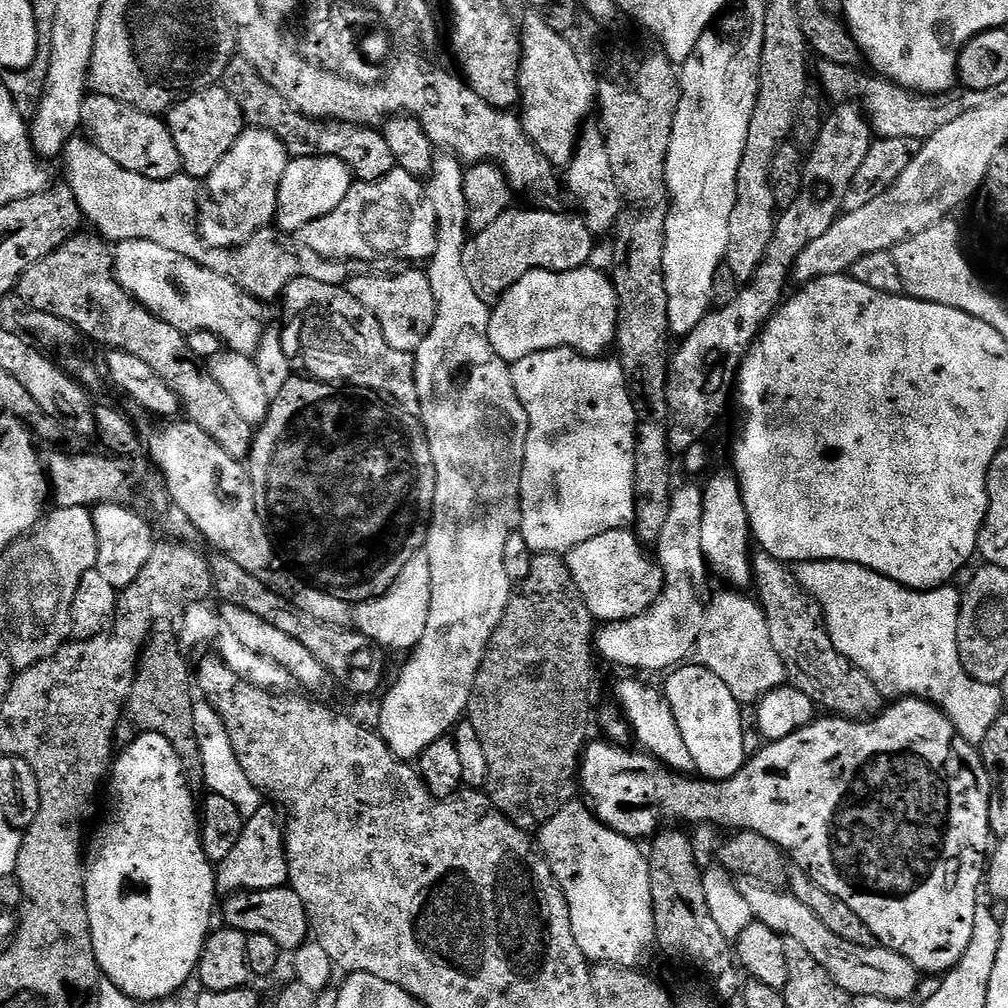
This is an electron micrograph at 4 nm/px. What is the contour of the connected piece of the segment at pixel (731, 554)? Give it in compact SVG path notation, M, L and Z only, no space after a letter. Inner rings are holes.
M728 468L720 470L705 482L703 490L701 537L709 569L728 581L729 587L736 590L747 589L752 580L752 554L751 551L748 552L751 528L736 475Z

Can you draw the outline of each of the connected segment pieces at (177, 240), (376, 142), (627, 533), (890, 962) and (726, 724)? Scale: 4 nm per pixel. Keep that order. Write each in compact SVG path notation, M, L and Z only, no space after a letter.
M77 134L72 137L64 148L62 161L66 170L66 182L74 190L75 201L78 202L81 217L95 227L99 235L103 236L109 243L116 244L121 240L145 240L162 246L165 250L174 250L194 262L198 262L206 270L214 270L214 274L222 274L222 278L230 278L234 286L238 286L246 294L254 299L267 302L275 298L283 297L284 288L294 278L315 278L318 282L327 284L340 284L340 272L344 278L351 277L354 269L348 262L341 263L339 260L322 258L322 254L314 254L310 246L304 244L303 239L287 232L281 232L275 226L269 226L258 230L254 238L250 238L239 248L212 248L200 239L194 231L194 217L198 212L198 204L192 201L192 191L198 188L198 181L192 176L183 174L165 180L151 180L142 178L142 174L134 174L134 170L122 170L118 162L112 161L99 148L94 146L88 137Z
M243 58L229 60L222 86L231 94L234 102L238 102L238 106L244 112L245 121L251 127L267 128L268 131L276 133L289 157L333 156L346 162L353 177L366 184L386 179L396 167L394 154L390 154L390 142L386 142L383 131L340 120L314 120L311 116L303 116L274 90L274 86L268 85L254 66Z
M628 528L610 530L606 534L598 534L598 538L590 538L582 542L582 546L574 546L566 554L570 578L586 606L590 610L593 621L611 622L614 620L629 620L642 614L655 602L664 589L664 575L660 565L646 553L645 545L640 543L635 531Z
M749 876L739 877L736 889L750 905L750 914L755 923L770 926L770 930L779 936L795 938L818 961L818 966L822 966L822 970L826 970L826 974L830 974L830 978L834 978L834 982L853 998L913 999L912 995L922 980L922 973L909 960L902 958L902 954L883 946L860 946L838 938L805 903L792 896L788 890L772 888Z
M696 662L673 669L662 691L685 739L686 750L694 759L696 772L707 780L722 781L733 777L748 760L742 720L742 705L713 671Z

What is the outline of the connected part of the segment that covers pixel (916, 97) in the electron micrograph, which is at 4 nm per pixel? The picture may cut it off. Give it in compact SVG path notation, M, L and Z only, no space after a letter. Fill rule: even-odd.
M820 60L814 72L820 75L820 84L832 102L859 102L868 117L868 125L873 133L882 139L908 139L911 142L929 140L938 130L944 129L949 122L962 118L978 106L986 106L992 101L988 90L970 90L963 86L953 87L950 92L911 92L879 74L863 76L856 68L838 66L838 62Z

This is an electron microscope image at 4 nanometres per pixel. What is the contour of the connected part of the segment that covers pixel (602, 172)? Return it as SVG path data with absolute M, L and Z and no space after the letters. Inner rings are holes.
M585 123L576 142L576 153L572 155L572 161L567 166L566 175L568 175L568 192L576 199L575 207L579 215L584 217L593 237L600 238L607 232L609 235L616 227L616 219L622 210L622 205L618 186L614 182L614 174L610 170L610 154L606 154L604 130L599 123Z

